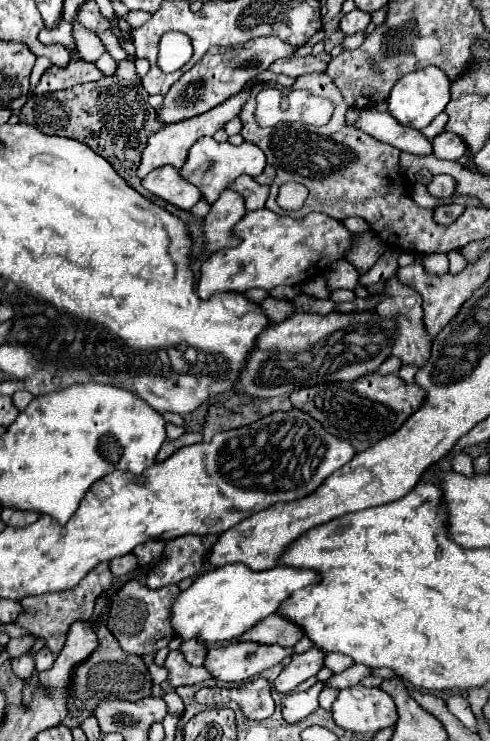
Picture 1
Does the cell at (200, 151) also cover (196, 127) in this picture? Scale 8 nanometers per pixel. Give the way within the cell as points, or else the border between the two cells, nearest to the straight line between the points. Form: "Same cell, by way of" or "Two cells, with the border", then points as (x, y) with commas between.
Two cells, with the border (180, 169), (187, 161), (191, 146), (199, 138), (213, 137)

